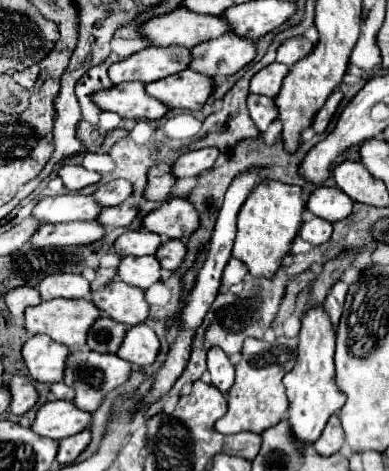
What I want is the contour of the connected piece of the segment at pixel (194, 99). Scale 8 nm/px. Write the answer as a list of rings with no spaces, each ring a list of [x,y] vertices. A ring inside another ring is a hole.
[[[183,70],[179,74],[167,76],[165,80],[155,80],[145,84],[145,92],[163,102],[171,110],[201,110],[205,100],[213,90],[211,78],[199,76],[197,72]]]

